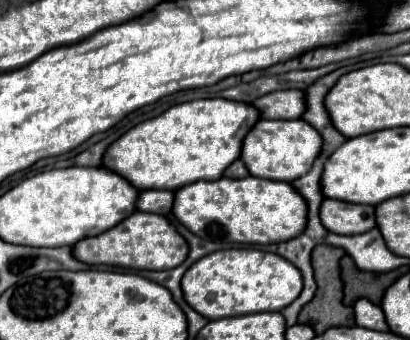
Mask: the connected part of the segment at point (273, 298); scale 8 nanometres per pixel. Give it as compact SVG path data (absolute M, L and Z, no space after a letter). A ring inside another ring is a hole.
M222 249L198 259L182 277L186 303L206 319L222 319L246 313L282 311L300 295L300 271L276 253L258 249Z

